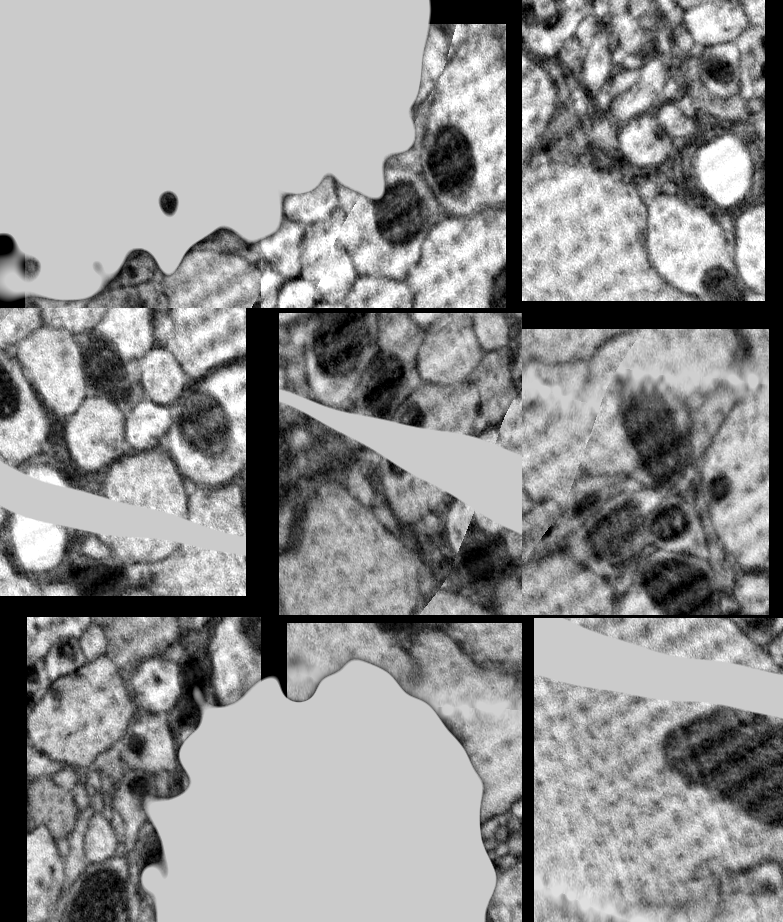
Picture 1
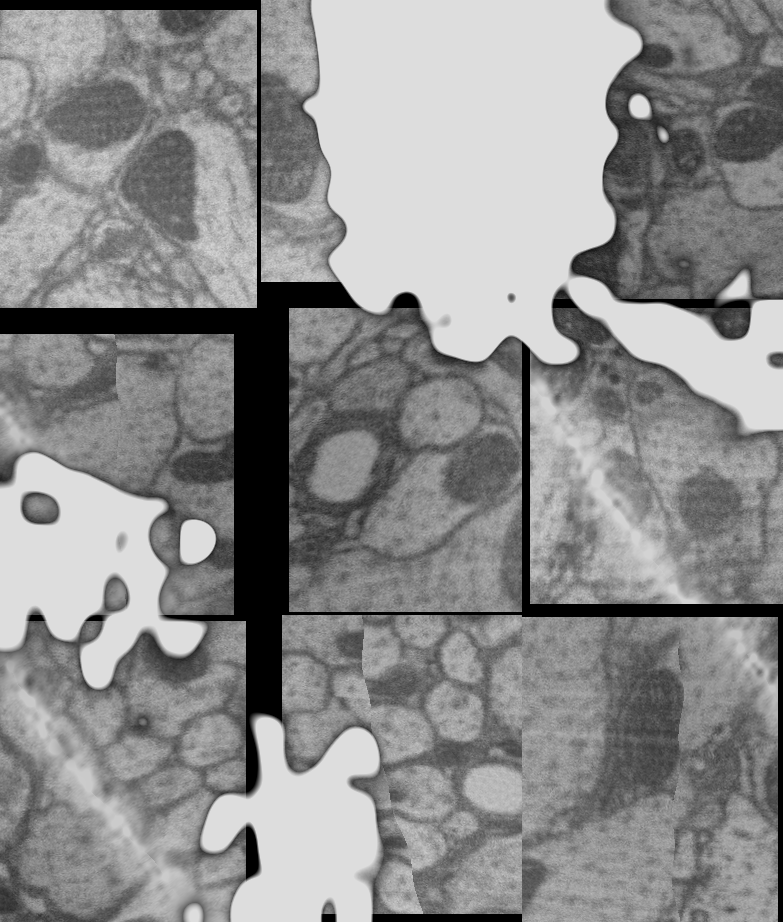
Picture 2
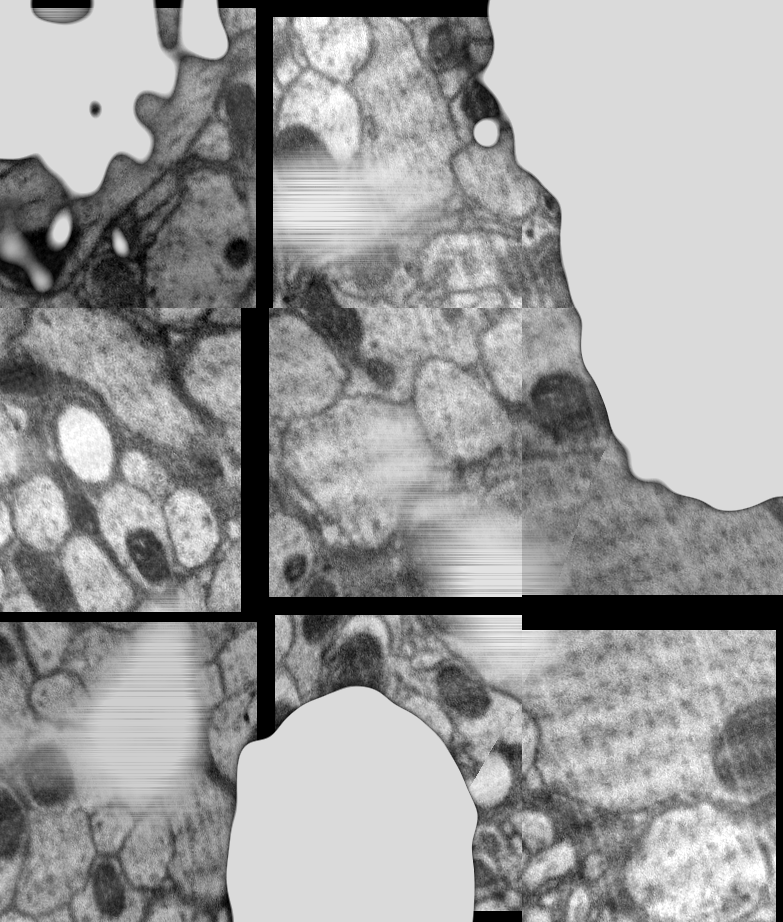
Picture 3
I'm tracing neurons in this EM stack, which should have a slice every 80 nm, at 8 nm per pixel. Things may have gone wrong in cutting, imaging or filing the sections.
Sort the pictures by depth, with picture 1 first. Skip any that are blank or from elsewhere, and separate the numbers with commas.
1, 3, 2

